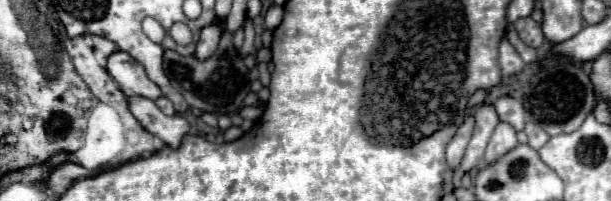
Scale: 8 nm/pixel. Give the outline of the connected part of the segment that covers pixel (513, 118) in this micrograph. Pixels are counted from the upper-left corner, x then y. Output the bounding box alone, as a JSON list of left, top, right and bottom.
[495,96,525,132]

